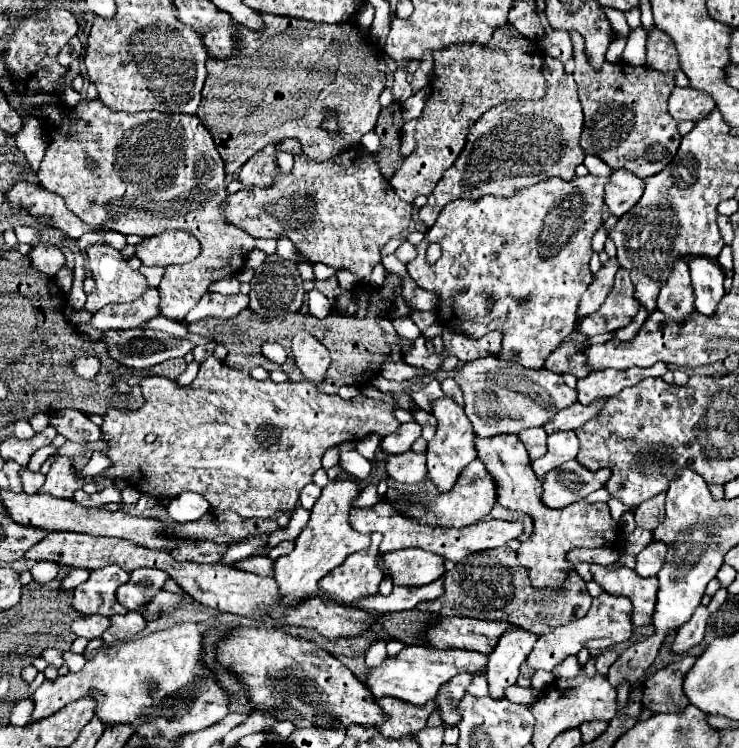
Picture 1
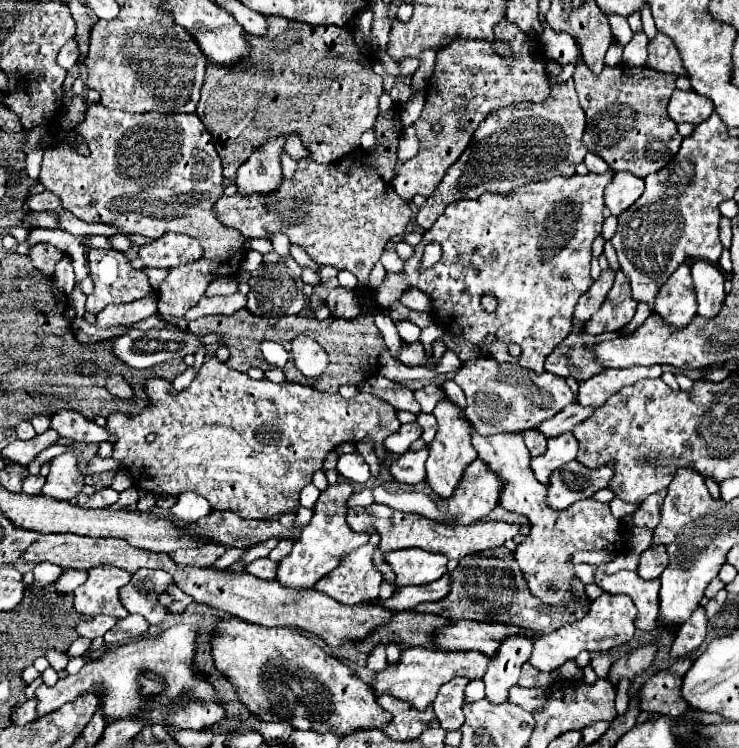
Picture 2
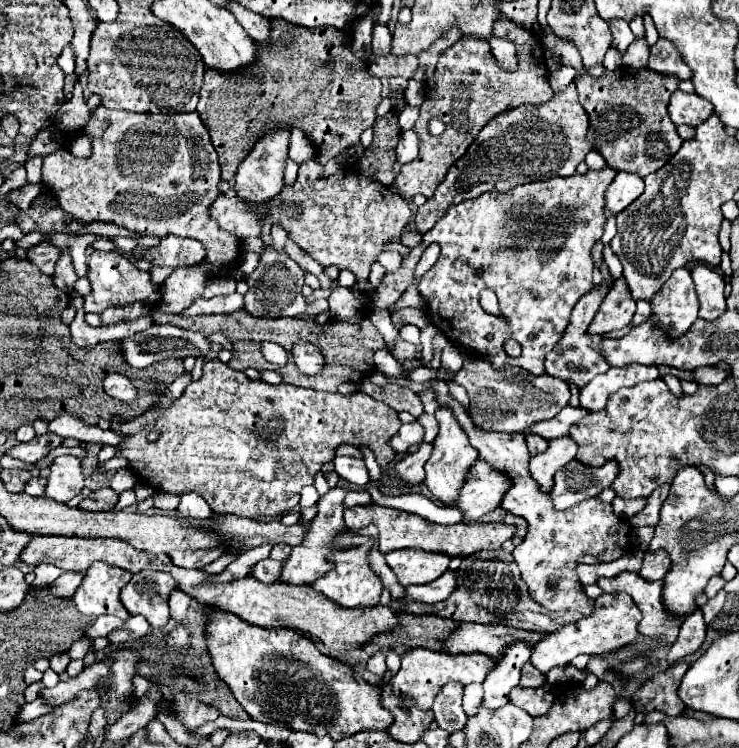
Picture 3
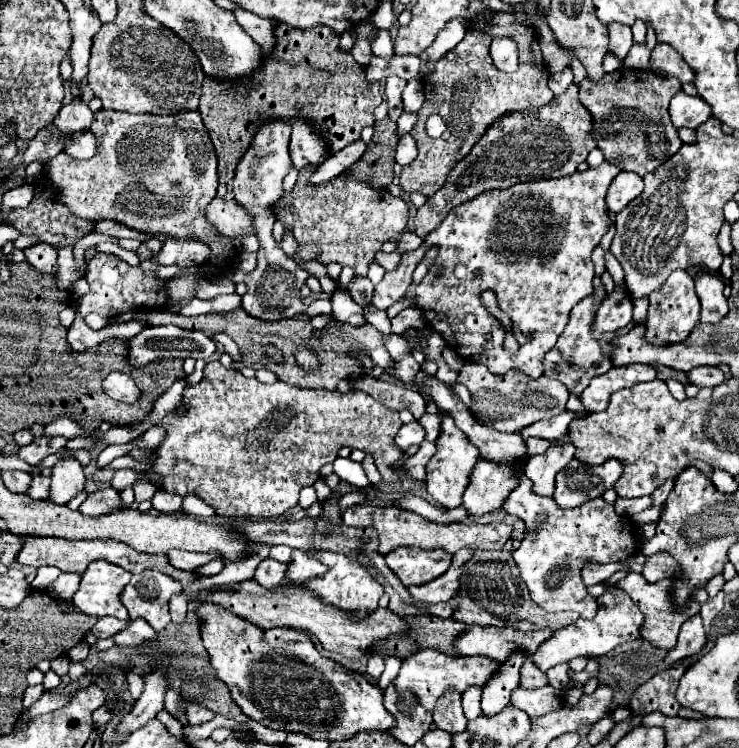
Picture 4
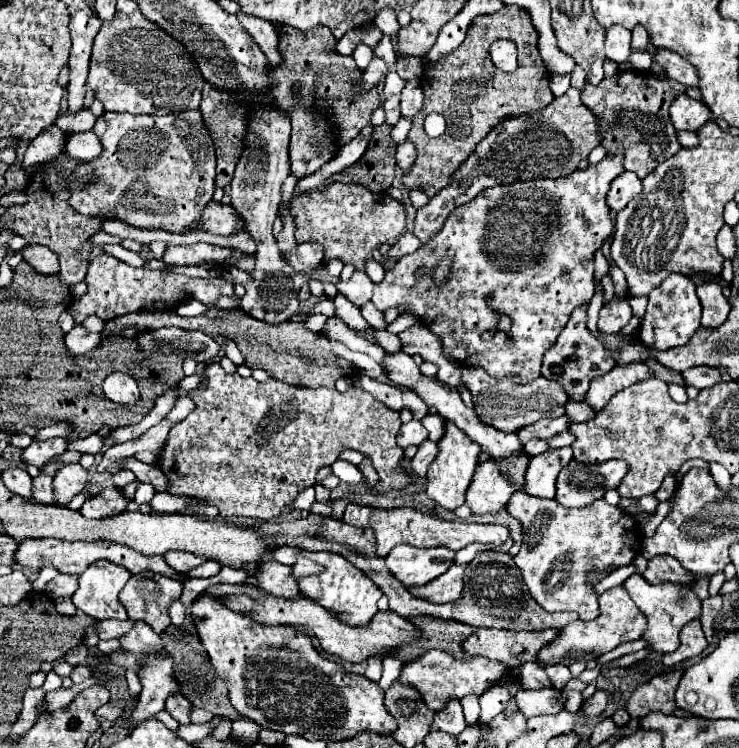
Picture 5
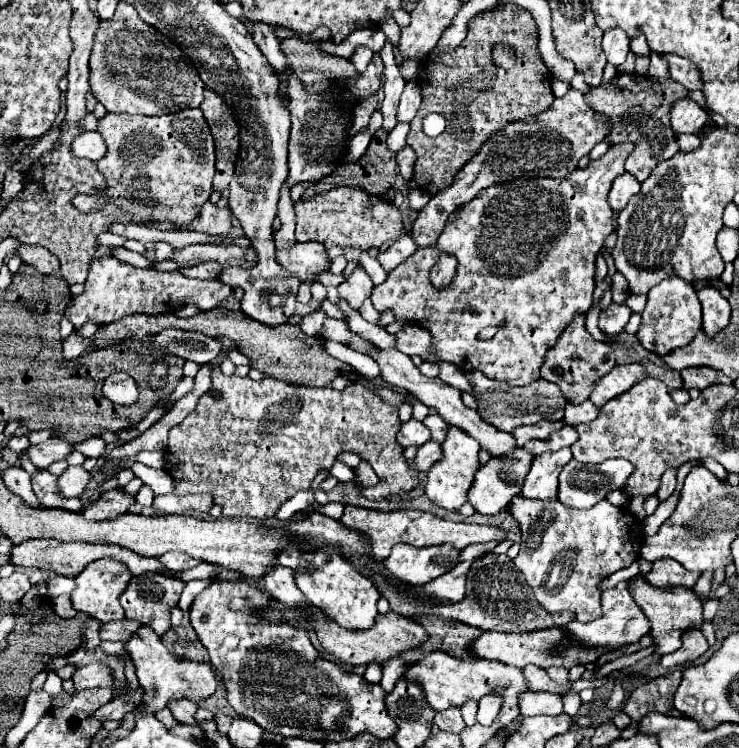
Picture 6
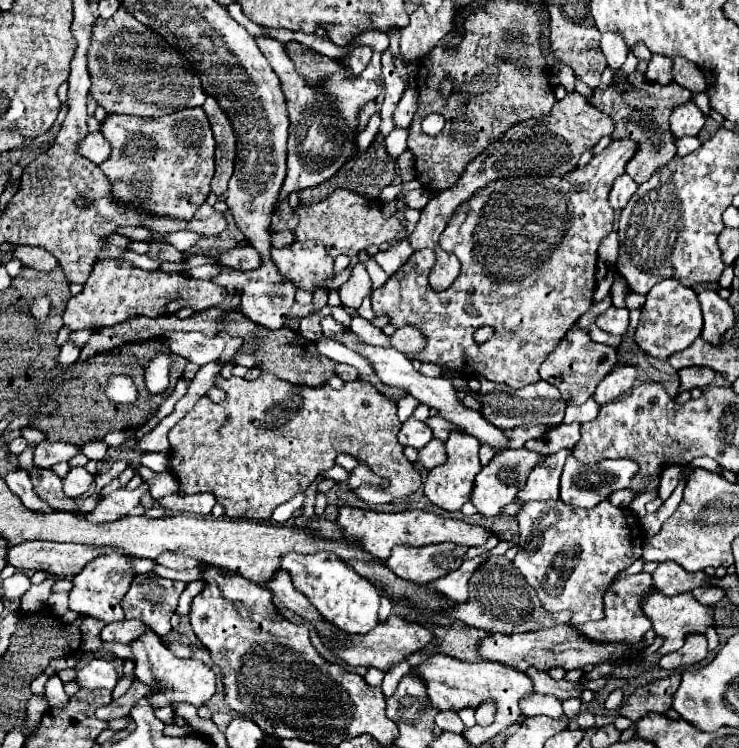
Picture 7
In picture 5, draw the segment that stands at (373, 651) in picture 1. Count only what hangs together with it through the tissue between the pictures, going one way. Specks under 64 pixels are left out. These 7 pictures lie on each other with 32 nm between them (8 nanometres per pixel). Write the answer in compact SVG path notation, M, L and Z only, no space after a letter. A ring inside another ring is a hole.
M376 658L368 660L368 670L366 670L364 676L368 680L372 680L372 682L378 682L380 680L380 676L382 676L382 662L380 662L380 658L378 660Z

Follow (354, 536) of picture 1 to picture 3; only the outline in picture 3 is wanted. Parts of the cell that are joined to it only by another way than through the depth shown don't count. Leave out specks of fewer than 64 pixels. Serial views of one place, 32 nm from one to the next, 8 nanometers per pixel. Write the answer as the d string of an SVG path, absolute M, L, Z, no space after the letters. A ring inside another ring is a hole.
M332 488L324 498L318 500L318 516L312 520L312 528L306 532L306 540L302 546L292 548L290 558L284 562L284 570L282 570L282 582L286 584L310 584L312 580L324 576L324 572L332 570L332 564L326 562L326 554L344 550L348 546L362 546L368 542L368 536L354 536L346 532L346 524L344 524L344 508L342 508L342 500L346 496L348 490L344 488Z

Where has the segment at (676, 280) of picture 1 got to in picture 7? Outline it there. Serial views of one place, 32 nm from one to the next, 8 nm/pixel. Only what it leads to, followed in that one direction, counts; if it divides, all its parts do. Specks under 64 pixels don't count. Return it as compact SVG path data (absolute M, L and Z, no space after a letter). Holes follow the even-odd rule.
M662 280L646 294L646 304L642 308L640 324L634 332L634 342L638 348L656 358L658 362L666 362L674 352L688 348L702 332L702 310L692 288L682 286L676 280Z

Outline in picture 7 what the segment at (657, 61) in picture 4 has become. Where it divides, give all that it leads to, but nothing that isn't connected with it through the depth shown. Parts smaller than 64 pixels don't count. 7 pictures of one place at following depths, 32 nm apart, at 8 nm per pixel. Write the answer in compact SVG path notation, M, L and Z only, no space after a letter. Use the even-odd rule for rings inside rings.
M672 58L672 62L674 62L672 74L674 74L676 84L680 84L682 88L686 88L694 94L708 90L706 76L700 72L700 68L696 64L692 64L690 60L684 60L684 58Z

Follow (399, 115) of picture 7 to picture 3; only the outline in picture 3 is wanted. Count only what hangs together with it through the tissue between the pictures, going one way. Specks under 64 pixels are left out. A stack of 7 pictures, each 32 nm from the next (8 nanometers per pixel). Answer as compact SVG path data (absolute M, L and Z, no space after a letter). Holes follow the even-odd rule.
M410 80L406 90L404 90L404 98L406 98L406 104L408 106L420 106L422 100L424 100L424 94L420 90L420 84L416 80Z

